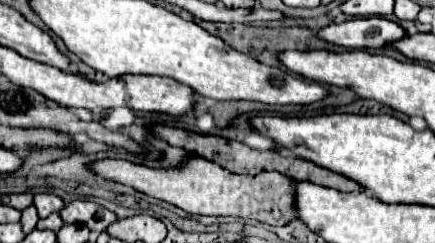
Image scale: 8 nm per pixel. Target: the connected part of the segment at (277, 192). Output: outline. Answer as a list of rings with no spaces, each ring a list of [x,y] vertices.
[[[186,157],[182,165],[170,169],[152,169],[122,159],[100,159],[88,165],[88,169],[104,179],[134,187],[148,197],[166,201],[194,215],[232,215],[248,217],[268,225],[284,225],[296,217],[294,213],[294,191],[292,179],[282,173],[258,173],[258,175],[234,175],[220,169],[204,157]]]

